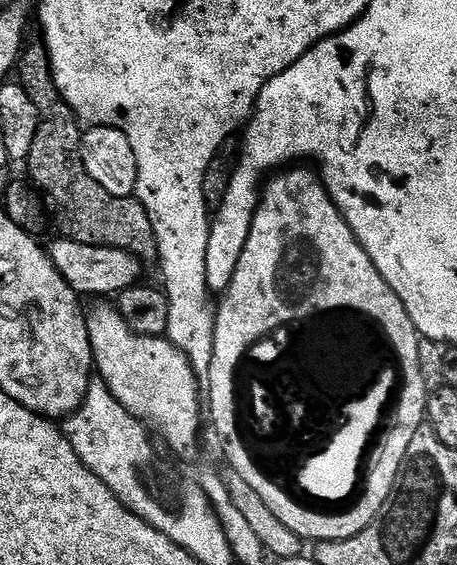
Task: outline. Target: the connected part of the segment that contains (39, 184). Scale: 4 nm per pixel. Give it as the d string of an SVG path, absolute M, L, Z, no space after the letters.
M35 41L23 50L16 64L16 79L28 97L32 97L38 114L36 138L32 140L32 153L28 153L24 167L30 170L29 182L45 203L53 225L62 230L59 232L65 238L80 241L80 245L122 249L143 261L157 260L158 246L144 205L134 197L112 197L84 169L80 125L56 89L50 60L41 42Z

